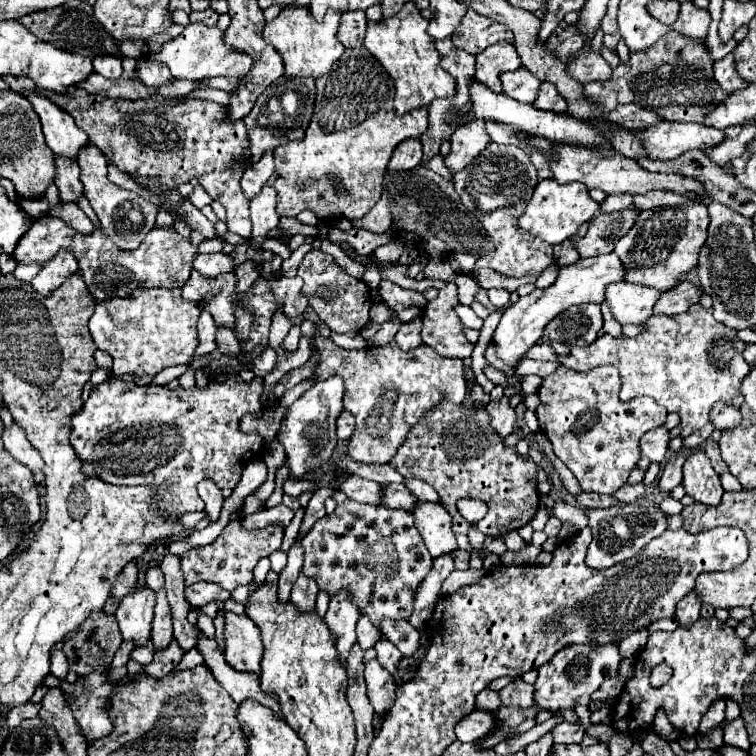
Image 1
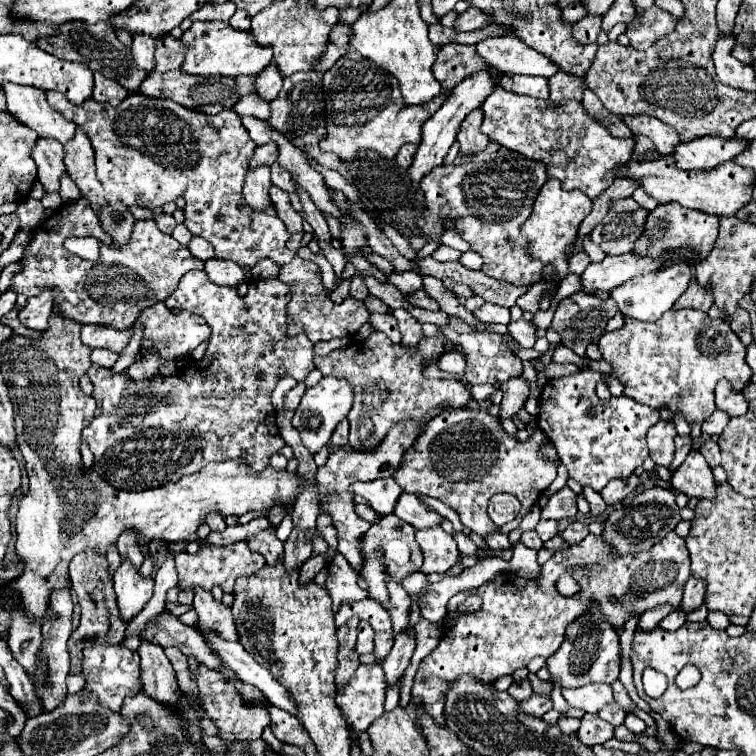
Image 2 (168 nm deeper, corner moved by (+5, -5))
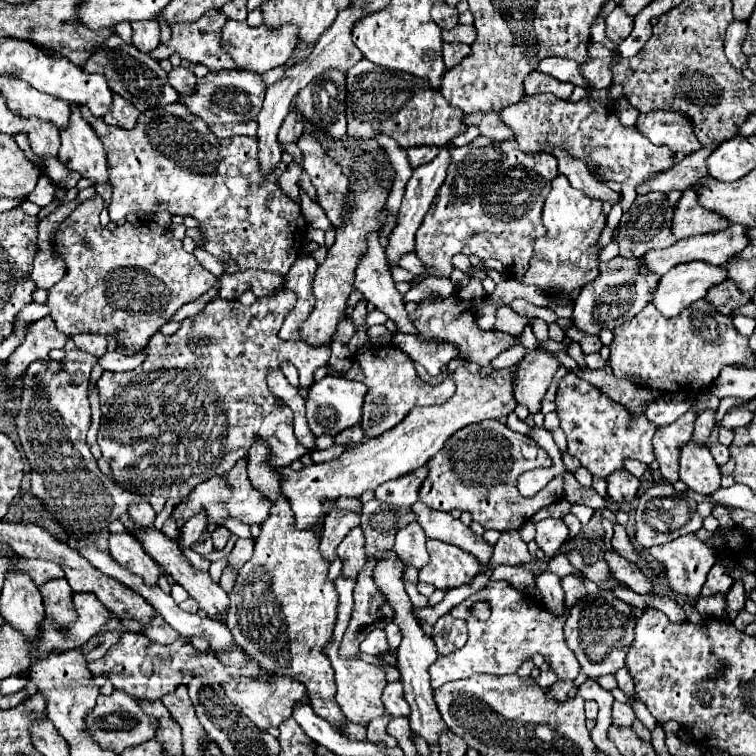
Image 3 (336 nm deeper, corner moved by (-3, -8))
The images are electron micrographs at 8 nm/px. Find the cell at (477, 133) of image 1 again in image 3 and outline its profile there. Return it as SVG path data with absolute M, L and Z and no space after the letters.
M488 112L488 114L478 116L478 122L474 126L480 130L482 136L486 136L490 140L496 140L496 142L512 138L512 132L502 124L502 120L496 112Z

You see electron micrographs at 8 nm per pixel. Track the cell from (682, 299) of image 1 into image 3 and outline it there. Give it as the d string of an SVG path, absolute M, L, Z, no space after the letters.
M728 278L720 284L714 284L710 290L708 290L708 302L714 304L714 308L720 312L720 314L730 314L734 308L750 302L750 296L748 294L742 294L734 282Z

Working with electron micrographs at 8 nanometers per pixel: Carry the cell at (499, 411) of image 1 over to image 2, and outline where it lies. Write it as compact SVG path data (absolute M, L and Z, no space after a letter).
M524 375L518 377L510 377L504 385L504 399L500 403L500 421L514 417L526 403L526 399L530 397L530 383L526 381Z

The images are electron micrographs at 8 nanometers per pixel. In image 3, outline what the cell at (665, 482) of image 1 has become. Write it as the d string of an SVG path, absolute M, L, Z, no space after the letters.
M706 410L702 414L698 414L696 424L694 424L694 434L692 434L692 442L694 444L706 444L708 436L712 432L714 426L714 410Z

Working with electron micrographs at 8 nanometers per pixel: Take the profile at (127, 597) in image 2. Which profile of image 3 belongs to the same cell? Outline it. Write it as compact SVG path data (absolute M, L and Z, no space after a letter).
M130 532L112 534L110 552L122 568L128 568L128 572L140 576L144 580L144 584L158 586L158 578L162 576L160 566L140 548L138 540Z

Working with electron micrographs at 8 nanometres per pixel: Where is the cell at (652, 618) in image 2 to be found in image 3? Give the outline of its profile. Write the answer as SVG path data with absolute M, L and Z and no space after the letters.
M712 596L712 598L698 598L694 604L694 610L702 618L720 618L724 614L724 596Z

